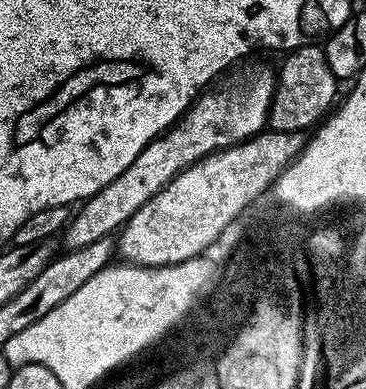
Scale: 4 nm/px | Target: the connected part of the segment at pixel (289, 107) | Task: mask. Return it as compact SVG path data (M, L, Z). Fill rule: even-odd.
M323 46L298 47L287 52L283 59L284 64L278 67L276 76L276 92L268 110L268 127L273 131L304 133L315 128L337 102L338 80L336 74L330 69L330 61L326 61Z

